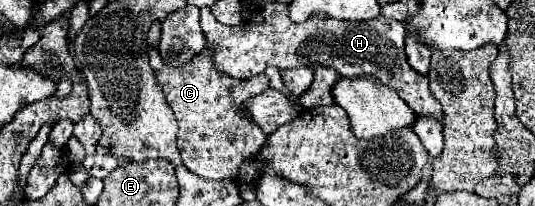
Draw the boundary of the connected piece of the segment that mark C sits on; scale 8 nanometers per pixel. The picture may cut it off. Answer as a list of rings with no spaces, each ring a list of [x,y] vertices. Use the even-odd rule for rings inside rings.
[[[211,48],[203,50],[187,66],[179,70],[163,66],[155,72],[155,76],[179,124],[177,148],[181,152],[183,166],[187,166],[189,172],[203,176],[205,180],[237,180],[241,162],[257,154],[265,144],[265,134],[243,112],[243,102],[255,94],[265,92],[269,88],[269,78],[263,74],[249,80],[237,80],[215,72],[215,68],[211,68]]]

